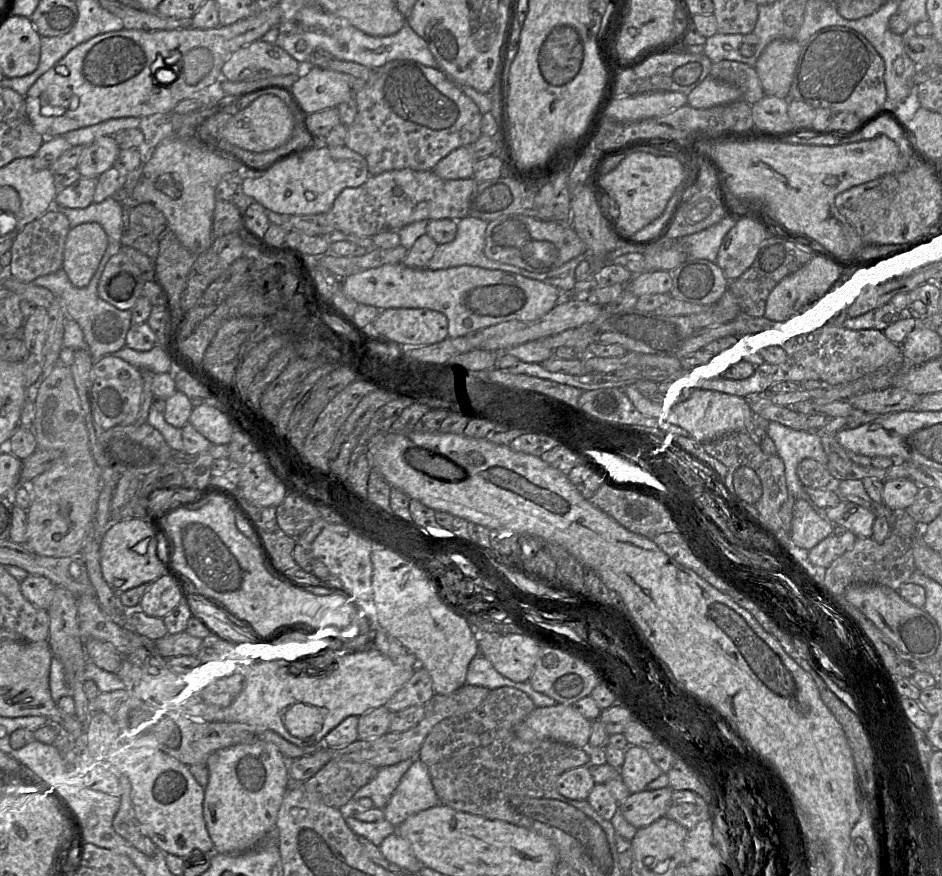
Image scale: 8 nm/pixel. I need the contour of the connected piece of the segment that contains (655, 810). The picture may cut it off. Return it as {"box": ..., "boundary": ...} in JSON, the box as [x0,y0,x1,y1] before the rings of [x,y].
{"box":[618,786,672,829],"boundary":[[[667,786],[631,793],[625,800],[619,801],[618,807],[623,817],[638,829],[665,816],[672,792]]]}

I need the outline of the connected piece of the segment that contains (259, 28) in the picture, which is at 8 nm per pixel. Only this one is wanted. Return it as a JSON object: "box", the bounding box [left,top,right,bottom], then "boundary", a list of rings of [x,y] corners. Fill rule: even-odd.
{"box":[25,5,281,139],"boundary":[[[276,5],[231,25],[219,25],[211,29],[183,27],[143,31],[123,28],[95,36],[70,50],[34,82],[25,95],[26,113],[34,129],[45,139],[62,136],[69,131],[109,119],[169,115],[180,101],[203,89],[217,87],[222,79],[222,67],[226,60],[238,49],[261,39],[272,27],[278,27],[280,19],[281,8]],[[161,69],[174,71],[175,81],[170,84],[157,83],[155,74]]]}

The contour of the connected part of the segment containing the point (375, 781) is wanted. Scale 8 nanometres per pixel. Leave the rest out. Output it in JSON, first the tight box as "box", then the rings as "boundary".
{"box":[350,756,418,808],"boundary":[[[415,756],[399,764],[378,769],[376,775],[357,791],[350,802],[356,802],[362,797],[369,798],[372,800],[374,808],[385,808],[402,776],[414,760],[418,760],[418,757]]]}

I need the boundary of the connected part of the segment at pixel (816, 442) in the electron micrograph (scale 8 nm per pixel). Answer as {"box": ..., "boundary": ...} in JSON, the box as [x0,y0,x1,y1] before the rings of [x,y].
{"box":[767,421,836,527],"boundary":[[[770,421],[767,433],[776,446],[777,455],[784,462],[788,492],[796,500],[806,500],[821,518],[829,521],[835,527],[836,524],[830,521],[825,509],[818,507],[810,500],[805,487],[797,476],[797,466],[805,458],[811,458],[826,465],[827,456],[821,444],[819,432],[795,430],[781,423]]]}

